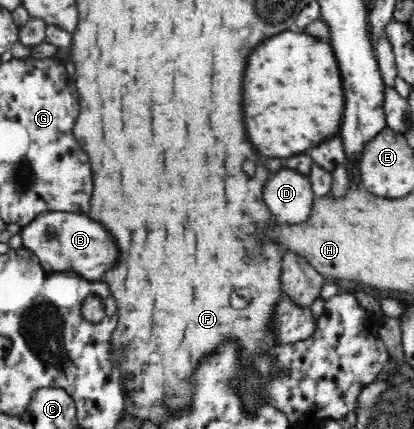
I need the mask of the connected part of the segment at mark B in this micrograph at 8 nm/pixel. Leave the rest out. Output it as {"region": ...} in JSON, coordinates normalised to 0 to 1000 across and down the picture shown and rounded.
{"region":[[[109,494],[48,536],[56,576],[80,587],[114,632],[174,632],[210,655],[251,655],[254,639],[285,615],[275,555],[215,501],[176,494]]]}

